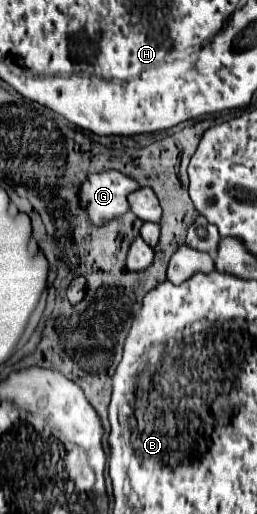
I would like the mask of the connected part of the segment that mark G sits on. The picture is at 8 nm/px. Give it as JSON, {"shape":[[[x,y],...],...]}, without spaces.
{"shape":[[[119,170],[89,174],[83,184],[83,208],[89,216],[89,222],[103,226],[105,222],[111,222],[129,212],[127,196],[137,188],[137,180]]]}

